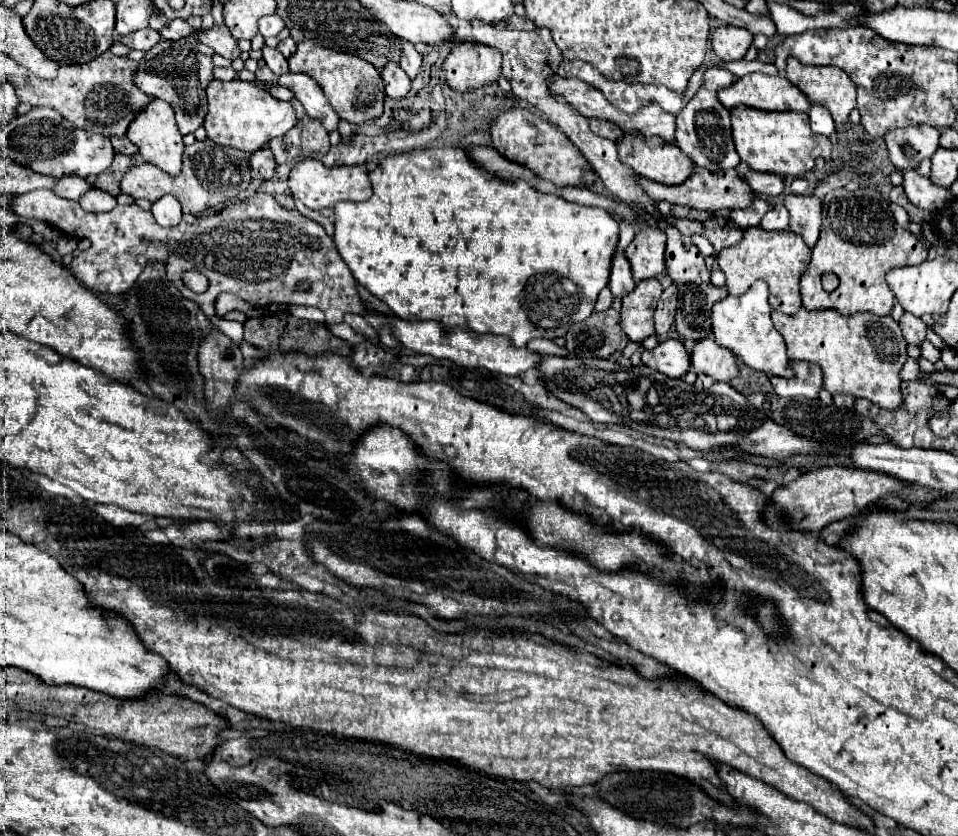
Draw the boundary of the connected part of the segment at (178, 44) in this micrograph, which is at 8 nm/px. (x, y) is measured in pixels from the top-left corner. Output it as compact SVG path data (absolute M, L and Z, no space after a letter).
M192 38L184 40L162 40L158 46L146 52L144 62L162 62L160 66L152 66L148 70L138 70L134 80L138 80L138 88L142 92L152 94L156 98L166 100L170 106L174 106L176 122L182 134L190 134L196 128L204 124L204 116L208 112L206 108L206 86L214 80L212 76L212 58L204 56L202 52L196 52L196 42Z

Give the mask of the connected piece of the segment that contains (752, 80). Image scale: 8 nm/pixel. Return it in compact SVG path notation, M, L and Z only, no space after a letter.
M760 72L738 78L730 88L720 88L718 100L728 110L744 104L758 110L806 112L810 106L806 96L784 76L768 76Z

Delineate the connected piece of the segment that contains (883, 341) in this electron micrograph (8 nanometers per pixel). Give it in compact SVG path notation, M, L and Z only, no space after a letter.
M800 308L794 316L774 310L772 320L774 328L786 340L790 360L818 364L824 370L824 388L830 394L852 394L854 398L866 398L890 412L902 406L900 370L908 360L908 344L892 316L878 318L858 314L850 316L850 320L842 320L836 312L806 312L806 308Z

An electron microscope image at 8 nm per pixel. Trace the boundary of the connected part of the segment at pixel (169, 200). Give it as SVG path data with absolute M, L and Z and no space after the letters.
M162 196L162 200L156 200L152 204L152 214L156 222L164 228L174 228L182 220L182 210L178 200L174 200L174 196Z

